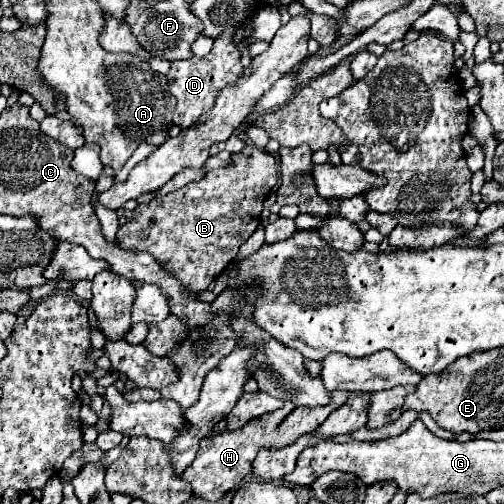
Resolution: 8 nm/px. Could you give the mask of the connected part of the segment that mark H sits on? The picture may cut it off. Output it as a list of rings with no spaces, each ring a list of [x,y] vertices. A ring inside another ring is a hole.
[[[333,393],[333,403],[327,407],[315,407],[315,409],[297,407],[275,429],[273,429],[273,419],[267,415],[267,417],[247,423],[243,429],[221,431],[221,433],[203,437],[195,461],[181,475],[183,481],[187,481],[191,485],[193,495],[207,499],[207,501],[219,501],[227,491],[237,489],[239,483],[251,475],[251,471],[253,471],[251,465],[253,465],[259,449],[281,449],[281,447],[295,443],[297,437],[301,437],[303,433],[315,431],[323,423],[323,419],[329,417],[331,411],[335,411],[339,405],[343,405],[343,401],[347,401],[347,395],[349,393]]]

